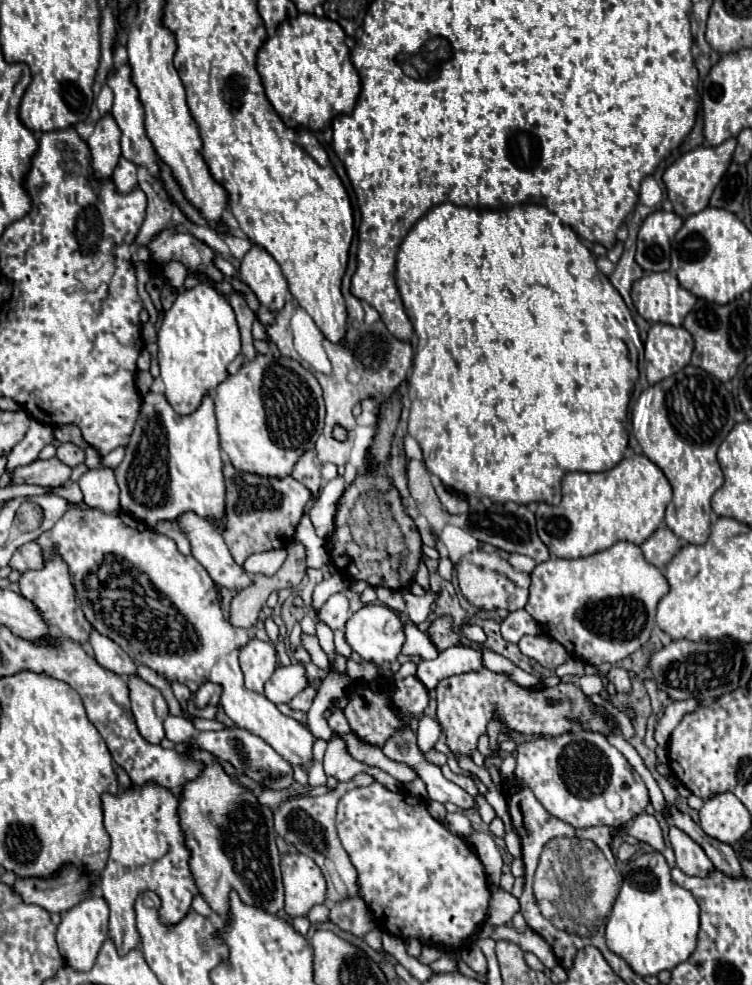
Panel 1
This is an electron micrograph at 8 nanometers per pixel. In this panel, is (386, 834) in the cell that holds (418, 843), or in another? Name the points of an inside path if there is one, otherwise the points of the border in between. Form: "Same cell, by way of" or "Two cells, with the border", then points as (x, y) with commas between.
Same cell, by way of (402, 840)

